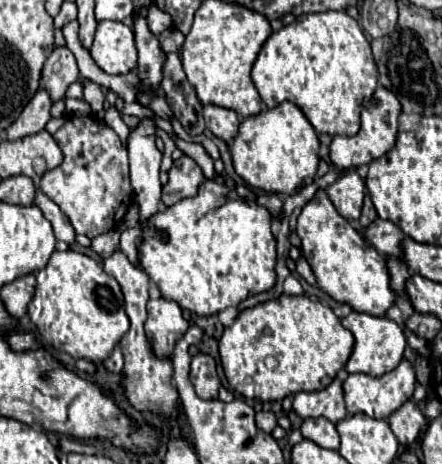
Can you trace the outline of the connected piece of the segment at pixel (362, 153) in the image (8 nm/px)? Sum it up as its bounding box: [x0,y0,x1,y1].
[330,86,400,170]

